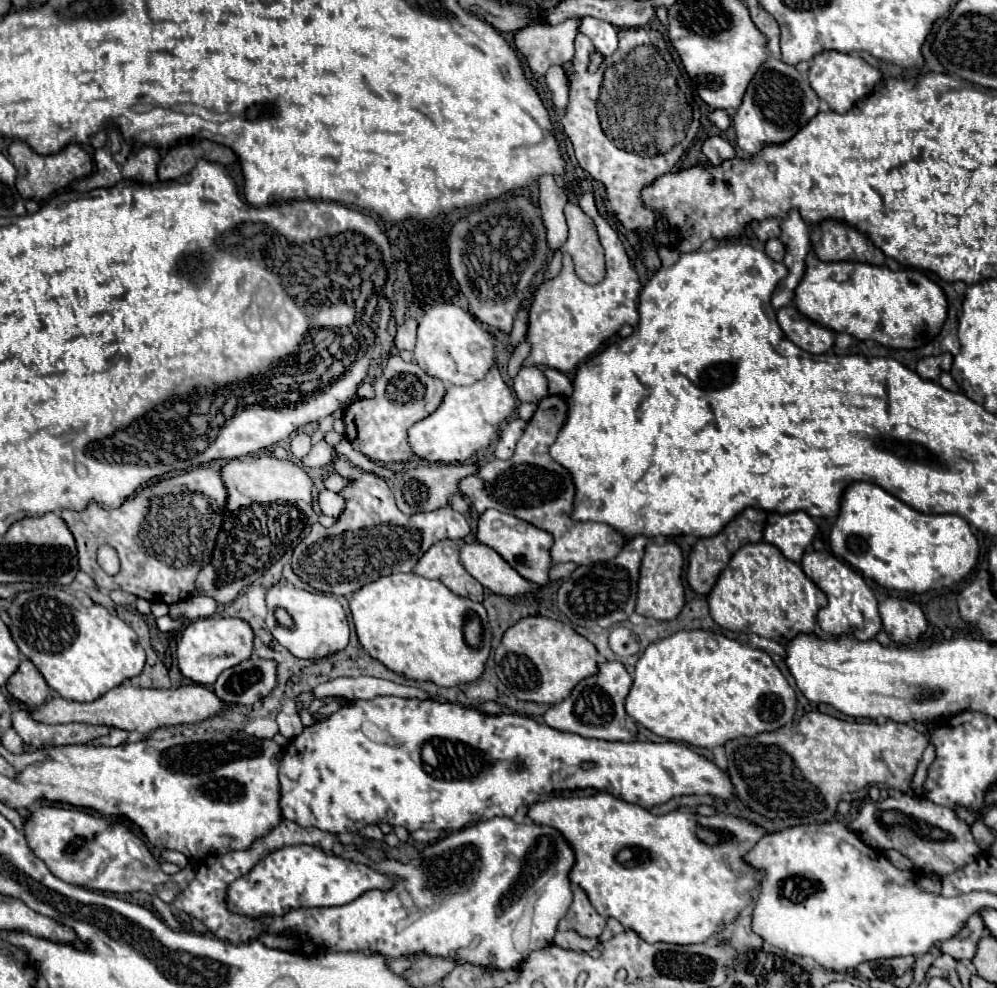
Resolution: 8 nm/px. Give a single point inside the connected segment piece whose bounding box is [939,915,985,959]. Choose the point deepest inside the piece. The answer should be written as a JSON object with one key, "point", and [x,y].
{"point":[963,946]}

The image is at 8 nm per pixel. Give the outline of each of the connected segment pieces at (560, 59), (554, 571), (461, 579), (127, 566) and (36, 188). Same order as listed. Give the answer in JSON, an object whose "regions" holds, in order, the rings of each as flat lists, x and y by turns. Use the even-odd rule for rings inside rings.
{"regions":[[[567,19,567,21,559,23,557,27,535,23,535,25,523,27,515,33,515,49,525,57,533,77,541,79,541,77,545,77,545,73,551,65,563,65,573,59,575,35,577,35,577,19]],[[555,563,549,569,549,581,559,581,559,579,569,579,569,575,577,569,575,563]],[[451,539,437,541,417,563,415,575,425,577,425,579,439,579,443,581,455,595,463,595,481,601,483,599,483,587,477,579,473,579,467,569,463,567,459,559,459,545]],[[197,467,197,469,191,469,191,471,187,471,187,473,181,473,181,475,177,475,177,477,161,479,161,481,157,481,157,483,153,483,153,485,147,485,147,487,139,489,133,497,129,497,129,499,127,499,121,507,117,507,117,509,103,509,101,505,91,503,85,511,63,509,63,511,59,511,59,515,61,515,61,519,65,521,65,525,69,527,69,531,71,531,73,537,75,537,79,569,93,579,93,583,95,583,97,589,107,589,107,591,121,589,121,591,133,593,135,597,141,597,141,599,147,599,147,601,153,601,153,599,157,601,157,599,161,599,163,603,171,605,171,603,177,603,177,601,181,601,181,599,187,599,187,597,191,597,191,595,195,593,195,577,197,577,197,571,199,571,205,563,209,563,209,555,211,555,211,551,213,551,213,543,215,543,217,531,219,531,219,527,221,527,221,503,225,503,225,487,221,487,221,477,217,475,215,469],[101,545,109,545,109,547,113,547,113,549,117,551,117,557,119,557,119,563,121,563,121,569,119,569,117,575,107,575,107,573,99,567,99,563,97,563,97,551,99,551]],[[13,141,9,145,9,159,17,169,17,181,15,181,17,191,21,193,23,199,33,199,33,201,43,201,49,195,53,195,55,191,67,189,71,183,81,181,83,177,87,177,93,171,91,157,75,143,71,143,69,147,65,147,63,151,55,153,55,155,37,155,25,143]]]}

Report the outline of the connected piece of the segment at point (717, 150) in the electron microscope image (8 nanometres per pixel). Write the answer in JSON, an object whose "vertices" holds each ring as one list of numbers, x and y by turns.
{"vertices":[[713,135,709,137,703,145,701,145,701,151,703,155,713,163,721,163,723,159,731,159,735,155,735,149,731,147,731,143,727,139,723,139,721,135]]}

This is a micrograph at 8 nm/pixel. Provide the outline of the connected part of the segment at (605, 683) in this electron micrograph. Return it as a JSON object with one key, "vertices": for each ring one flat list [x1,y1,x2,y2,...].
{"vertices":[[601,661,599,671,579,681,569,693,569,697,553,705,543,715,543,719,549,727,557,727,559,731,573,731,577,735,605,739,605,741,635,741,637,725,625,713,623,707,631,685,633,685,633,677,627,673,621,661]]}

